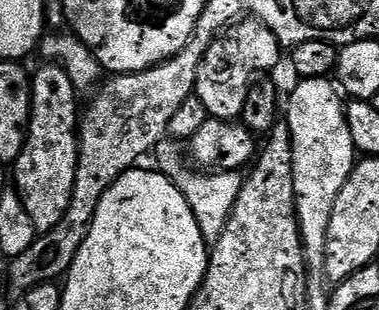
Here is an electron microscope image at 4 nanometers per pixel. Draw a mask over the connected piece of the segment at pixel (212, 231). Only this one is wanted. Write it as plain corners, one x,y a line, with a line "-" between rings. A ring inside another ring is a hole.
166,139
158,143
155,150
156,157
156,168
165,176
170,177
179,187
179,191
183,191
183,195
195,215
195,223
199,223
199,231
205,242
216,243
221,237
221,232
229,224
229,216
235,207
237,196
241,190
242,174
240,172
198,171
187,164
187,157
182,146
180,149
172,139

